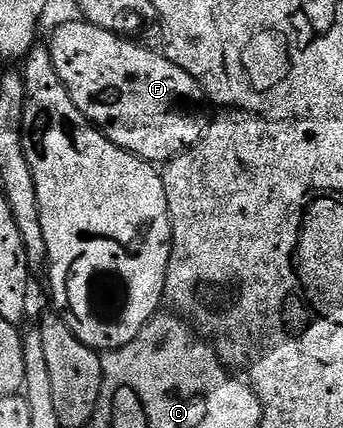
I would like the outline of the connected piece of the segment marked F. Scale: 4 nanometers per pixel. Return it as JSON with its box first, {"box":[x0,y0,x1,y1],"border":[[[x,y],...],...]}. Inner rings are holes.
{"box":[49,20,209,164],"border":[[[86,20],[78,21],[61,23],[49,41],[53,68],[77,109],[113,144],[152,164],[166,164],[196,146],[209,125],[205,95],[197,80],[177,68],[166,53],[146,50],[130,37],[114,34]]]}

